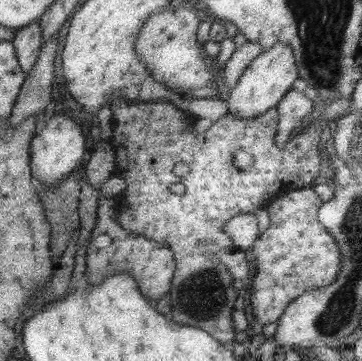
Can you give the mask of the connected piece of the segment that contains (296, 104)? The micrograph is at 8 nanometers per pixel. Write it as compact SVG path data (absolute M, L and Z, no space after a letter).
M290 88L275 109L278 116L276 143L282 146L292 136L290 132L294 126L298 126L298 122L312 110L312 102L303 93Z

